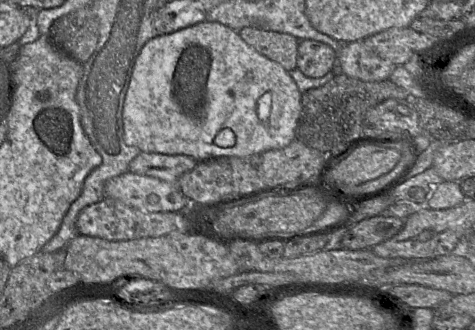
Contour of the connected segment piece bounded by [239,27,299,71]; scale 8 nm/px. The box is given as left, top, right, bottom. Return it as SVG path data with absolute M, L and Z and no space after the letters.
M254 27L241 29L239 35L249 46L287 71L297 68L299 40L296 37Z

